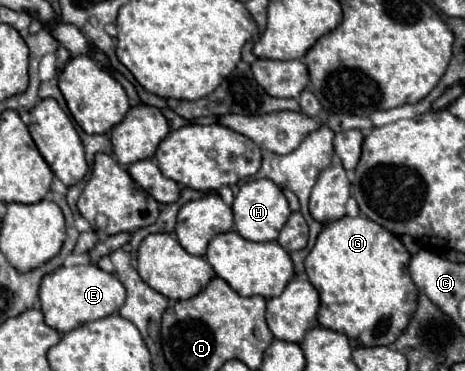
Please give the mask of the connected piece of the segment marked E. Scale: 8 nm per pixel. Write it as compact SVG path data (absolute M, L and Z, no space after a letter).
M96 264L60 266L40 282L40 304L46 324L58 332L70 332L86 322L114 314L126 300L126 288L114 274L100 270Z

